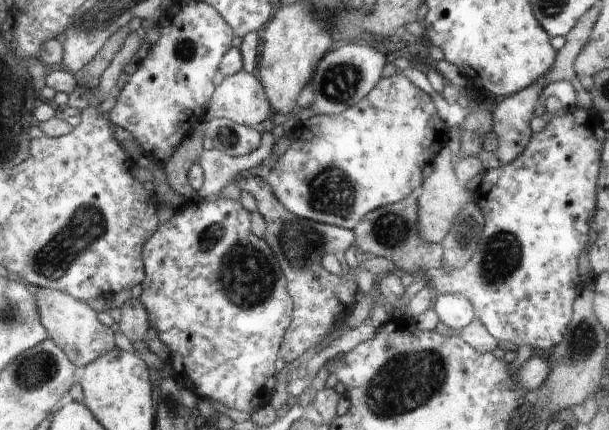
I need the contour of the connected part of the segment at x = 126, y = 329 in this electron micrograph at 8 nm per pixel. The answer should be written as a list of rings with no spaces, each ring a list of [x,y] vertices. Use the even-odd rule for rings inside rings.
[[[132,297],[126,300],[121,307],[121,311],[120,331],[130,341],[146,339],[151,323],[149,322],[149,312],[141,302],[141,299]]]

